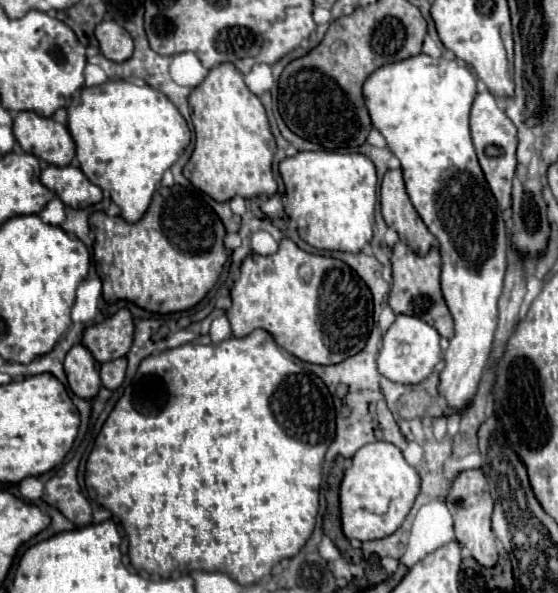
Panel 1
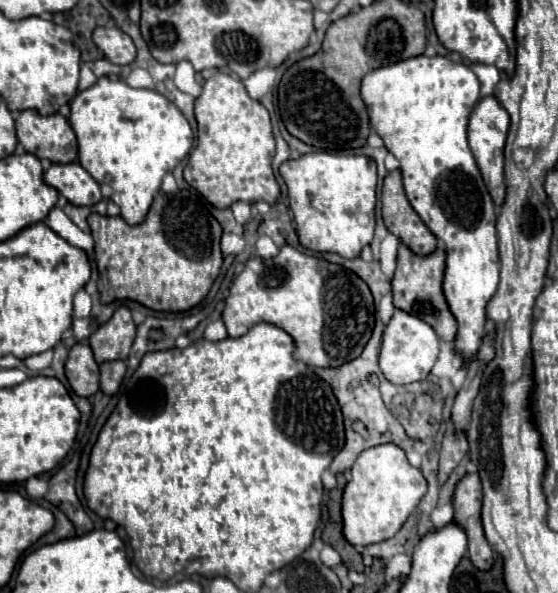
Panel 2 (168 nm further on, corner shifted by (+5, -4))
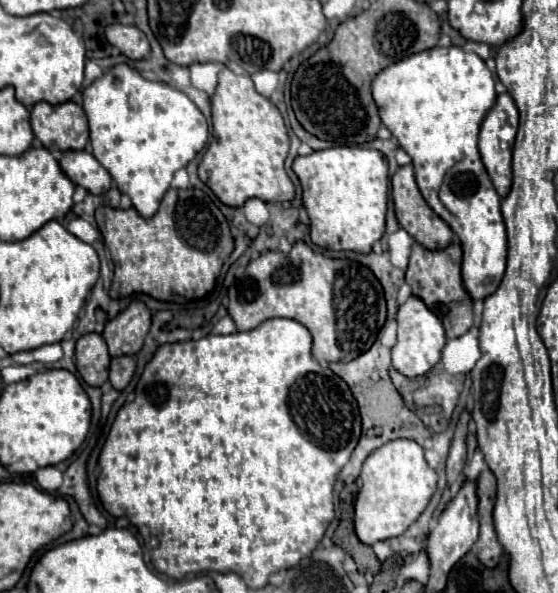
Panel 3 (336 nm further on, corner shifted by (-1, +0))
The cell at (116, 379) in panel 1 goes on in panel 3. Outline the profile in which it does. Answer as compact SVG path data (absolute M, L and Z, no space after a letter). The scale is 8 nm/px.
M119 356L119 358L113 358L111 360L111 368L109 368L109 382L113 384L115 390L123 390L133 374L135 374L135 358L133 356Z

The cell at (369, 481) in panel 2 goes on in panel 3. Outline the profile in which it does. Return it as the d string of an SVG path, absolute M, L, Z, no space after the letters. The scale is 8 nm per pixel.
M391 440L377 448L365 460L361 480L363 488L355 502L355 532L363 544L403 534L421 516L437 488L437 472L425 462L423 448L415 440Z

